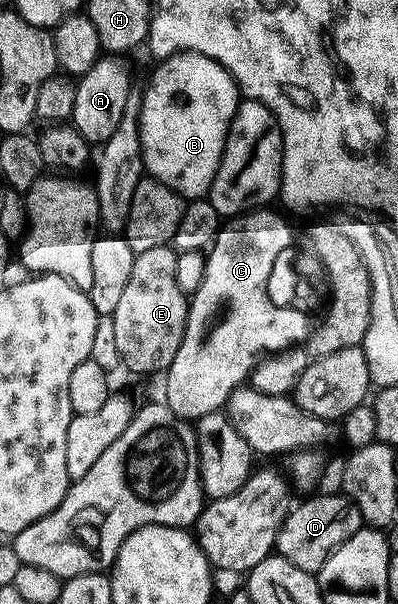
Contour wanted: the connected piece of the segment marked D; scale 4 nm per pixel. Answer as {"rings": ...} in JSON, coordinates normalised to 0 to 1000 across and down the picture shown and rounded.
{"rings":[[[849,816],[852,820],[796,818],[779,821],[791,821],[791,825],[754,833],[739,846],[731,843],[711,856],[693,899],[696,916],[706,922],[744,934],[744,940],[786,952],[796,952],[824,927],[824,921],[834,921],[834,914],[844,907],[854,907],[854,901],[864,901],[864,894],[874,894],[874,887],[884,887],[915,871],[894,834],[877,825],[857,816]]]}

